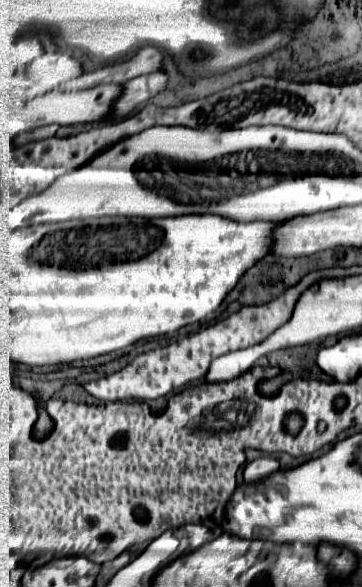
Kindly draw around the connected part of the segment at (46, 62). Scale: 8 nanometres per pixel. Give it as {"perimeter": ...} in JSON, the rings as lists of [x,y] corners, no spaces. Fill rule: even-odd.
{"perimeter":[[[45,52],[35,62],[31,62],[31,66],[25,72],[27,72],[25,78],[27,84],[23,84],[25,90],[23,98],[27,100],[37,94],[49,92],[61,82],[81,76],[81,64],[63,52],[53,52],[53,54]]]}

